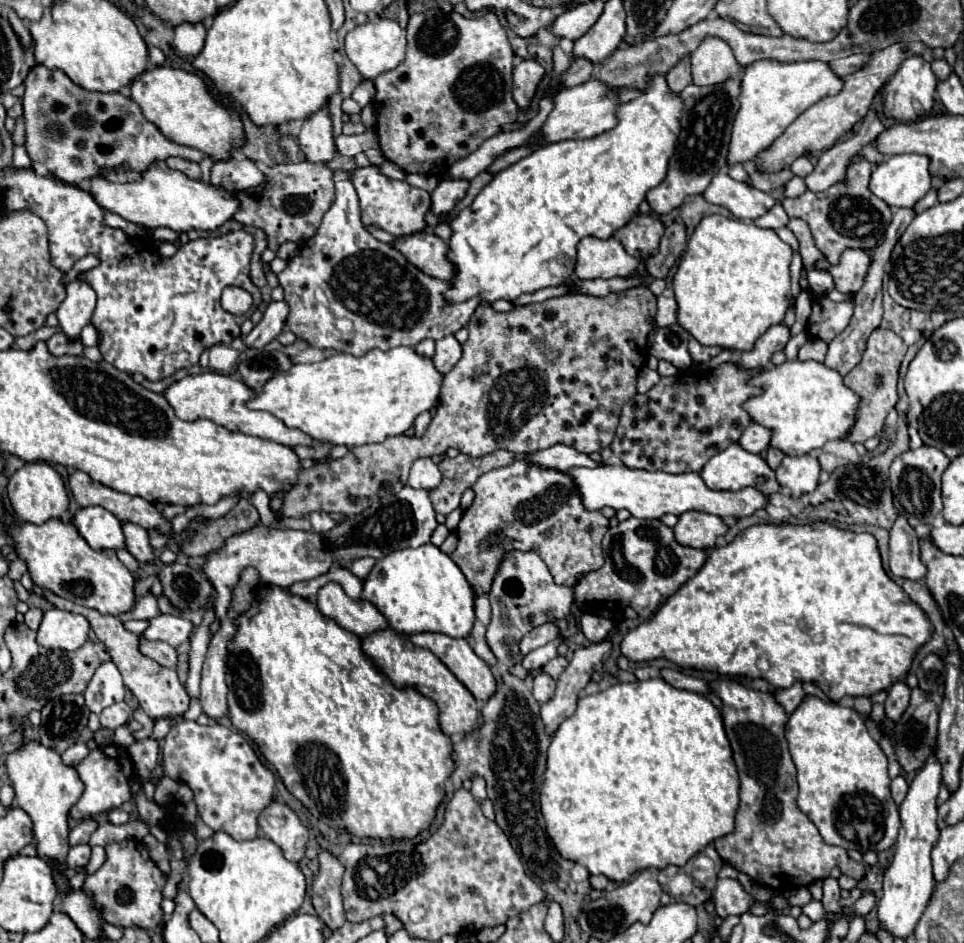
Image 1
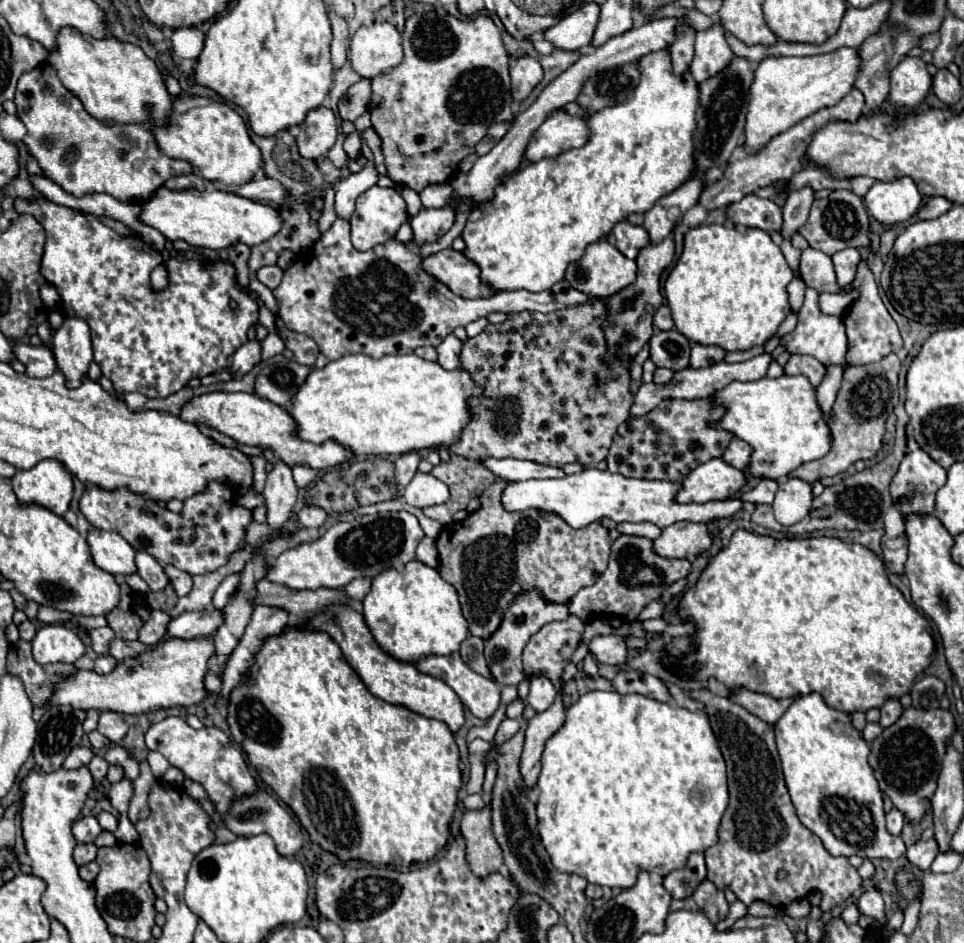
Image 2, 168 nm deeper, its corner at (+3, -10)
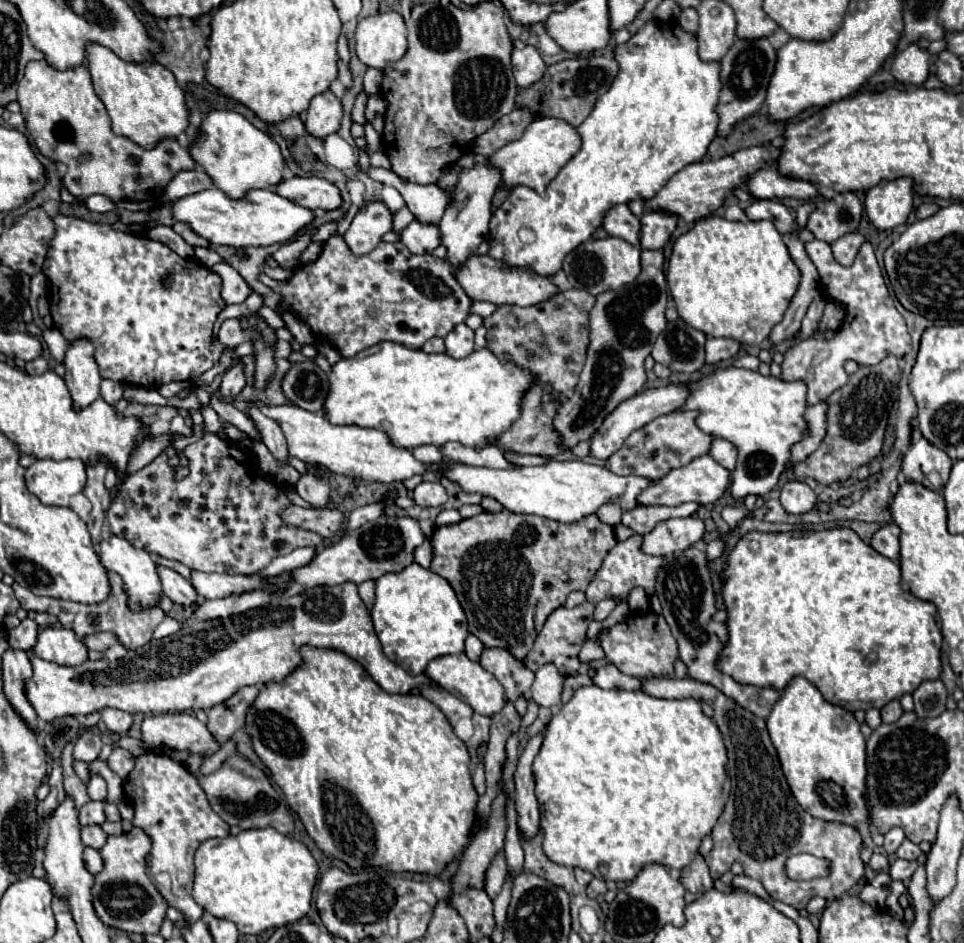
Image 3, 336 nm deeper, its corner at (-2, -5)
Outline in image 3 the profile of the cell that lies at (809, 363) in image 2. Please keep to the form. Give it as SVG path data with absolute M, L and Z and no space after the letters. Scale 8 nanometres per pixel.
M810 241L806 243L806 253L812 259L812 263L818 269L820 275L820 291L826 301L838 301L842 303L846 317L840 325L840 329L834 333L832 339L804 339L796 343L792 349L784 353L782 361L782 381L804 381L808 387L808 405L816 405L824 399L828 399L836 389L846 385L846 371L844 363L848 359L856 361L858 365L878 365L884 357L896 355L902 357L910 353L910 333L906 329L906 321L896 309L882 271L878 267L878 261L874 257L874 247L864 241L856 261L850 267L842 267L834 261L830 245L824 241Z

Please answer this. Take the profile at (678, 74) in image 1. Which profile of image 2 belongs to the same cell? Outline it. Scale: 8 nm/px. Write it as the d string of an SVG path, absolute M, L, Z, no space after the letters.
M677 26L677 38L669 48L671 54L671 64L675 74L685 74L691 58L693 58L693 40L695 40L695 30L687 26Z

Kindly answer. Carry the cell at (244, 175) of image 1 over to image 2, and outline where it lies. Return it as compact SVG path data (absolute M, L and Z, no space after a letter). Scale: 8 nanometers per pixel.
M253 178L251 182L239 186L233 190L233 194L239 194L243 198L249 198L253 202L259 204L285 204L285 196L289 194L281 182L273 180L273 178Z

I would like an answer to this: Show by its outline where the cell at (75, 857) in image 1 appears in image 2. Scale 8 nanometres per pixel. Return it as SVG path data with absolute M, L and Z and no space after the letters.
M79 844L73 850L73 858L77 866L85 866L87 862L93 862L97 856L97 846L95 844Z

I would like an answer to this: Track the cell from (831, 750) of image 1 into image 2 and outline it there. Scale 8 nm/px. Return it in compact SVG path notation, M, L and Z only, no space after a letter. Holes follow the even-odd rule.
M807 694L795 698L789 710L775 722L775 740L781 756L785 784L789 788L797 816L805 828L821 838L825 850L831 856L861 856L865 860L889 858L899 860L905 854L905 844L899 836L893 836L885 828L883 796L879 794L879 784L875 782L873 770L867 762L869 744L863 740L859 730L851 728L851 716L841 710L829 708L819 694ZM849 832L855 832L855 842L849 842Z

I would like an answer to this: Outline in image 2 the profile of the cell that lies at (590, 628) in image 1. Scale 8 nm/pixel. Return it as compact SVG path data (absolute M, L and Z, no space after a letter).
M609 634L609 636L595 636L589 642L589 652L601 662L601 664L623 664L627 660L627 646L621 636Z

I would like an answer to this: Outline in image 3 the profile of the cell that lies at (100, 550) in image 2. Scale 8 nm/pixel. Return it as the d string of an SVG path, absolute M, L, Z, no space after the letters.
M112 535L108 541L100 543L100 561L108 571L116 571L122 581L124 581L124 591L128 595L128 607L132 611L140 611L140 609L152 609L152 607L160 607L160 599L162 599L162 585L160 585L160 577L156 573L156 563L152 561L150 553L144 549L136 549L132 547L126 539Z

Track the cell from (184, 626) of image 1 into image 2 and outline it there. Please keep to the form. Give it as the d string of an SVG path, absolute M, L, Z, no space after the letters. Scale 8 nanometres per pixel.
M215 608L203 612L185 612L167 624L169 638L207 638L221 624L221 612Z

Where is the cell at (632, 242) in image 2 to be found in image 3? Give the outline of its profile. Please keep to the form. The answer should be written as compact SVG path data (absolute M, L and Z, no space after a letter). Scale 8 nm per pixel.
M614 205L612 209L608 209L602 227L612 237L620 237L636 247L640 245L640 221L630 213L628 205Z

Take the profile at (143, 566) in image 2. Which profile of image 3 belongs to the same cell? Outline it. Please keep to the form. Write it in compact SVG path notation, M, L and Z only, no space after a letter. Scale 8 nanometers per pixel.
M158 567L158 575L162 579L162 589L164 589L164 595L172 599L172 603L178 603L178 605L194 605L196 599L198 599L198 593L196 589L192 589L190 581L184 579L180 573L168 569L168 567Z

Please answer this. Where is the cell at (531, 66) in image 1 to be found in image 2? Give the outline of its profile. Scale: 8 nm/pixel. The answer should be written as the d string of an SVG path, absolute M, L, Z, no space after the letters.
M521 56L511 66L511 96L515 102L523 102L531 90L543 80L541 64L531 56Z

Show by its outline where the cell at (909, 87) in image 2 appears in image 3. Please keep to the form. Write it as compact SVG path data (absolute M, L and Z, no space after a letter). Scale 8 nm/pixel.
M912 43L892 57L890 73L906 85L922 85L928 77L928 61L930 53Z

